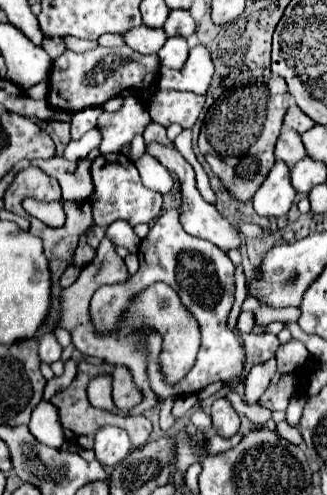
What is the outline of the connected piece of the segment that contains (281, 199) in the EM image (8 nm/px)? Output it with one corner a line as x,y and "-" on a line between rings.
277,161
267,175
265,183
253,197
253,209
261,217
283,217
293,205
295,189
291,187
289,167
283,161

